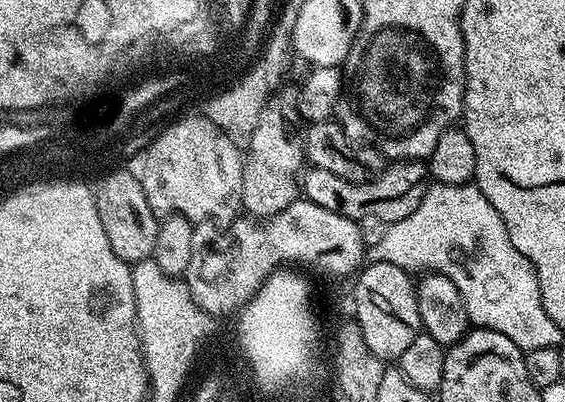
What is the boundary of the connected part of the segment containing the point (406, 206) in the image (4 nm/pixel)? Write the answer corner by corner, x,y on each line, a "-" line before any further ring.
404,160
391,163
389,166
383,167
377,176
364,182
345,180
340,178
340,174
331,174
329,170
320,170
313,166
303,167
300,175
301,195
307,200
316,202
316,206
324,206
324,210
332,210
332,214
344,214
344,218
352,218
359,222
379,220
382,226
389,226
408,218
408,214
412,214
412,210
416,210
416,206
420,206
427,187
428,168
422,160

